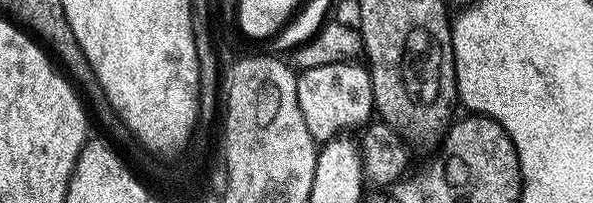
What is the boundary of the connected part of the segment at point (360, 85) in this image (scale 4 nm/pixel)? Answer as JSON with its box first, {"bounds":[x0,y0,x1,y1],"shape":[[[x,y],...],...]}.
{"bounds":[296,61,374,145],"shape":[[[356,61],[318,65],[318,69],[299,72],[296,75],[296,97],[306,129],[320,145],[343,136],[359,123],[367,124],[374,115],[371,74],[367,66]]]}

